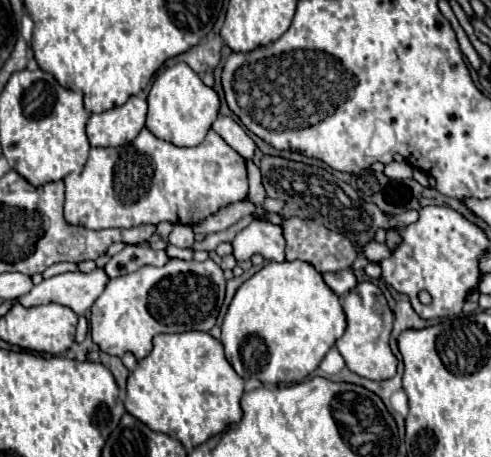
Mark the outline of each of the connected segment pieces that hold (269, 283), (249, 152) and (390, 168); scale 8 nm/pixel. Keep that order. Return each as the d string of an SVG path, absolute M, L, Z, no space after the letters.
M304 260L268 262L252 278L248 278L234 294L222 322L222 346L232 368L244 378L256 378L268 384L298 382L318 368L326 352L346 330L346 316L338 296L324 282L322 274Z
M220 116L212 128L234 148L238 150L238 154L242 154L246 160L250 160L254 156L254 150L256 150L256 144L252 142L252 138L246 134L246 130L232 118L228 116Z
M390 162L386 164L384 174L394 180L406 180L406 178L412 178L412 168L406 162Z

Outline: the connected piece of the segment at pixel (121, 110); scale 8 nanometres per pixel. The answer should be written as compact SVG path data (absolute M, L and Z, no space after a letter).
M130 96L122 106L110 108L100 114L90 114L86 134L90 146L128 146L146 120L146 98Z

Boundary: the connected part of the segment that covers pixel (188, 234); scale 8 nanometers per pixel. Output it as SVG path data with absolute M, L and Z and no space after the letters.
M174 224L174 230L168 236L168 242L178 246L178 248L190 248L194 242L194 232L192 226L186 224Z

